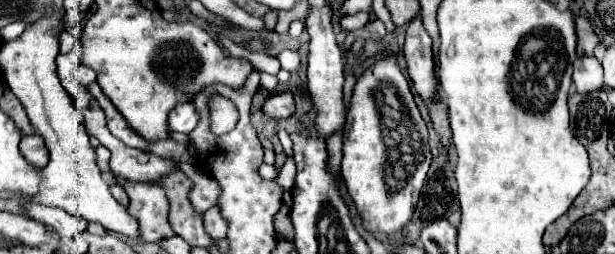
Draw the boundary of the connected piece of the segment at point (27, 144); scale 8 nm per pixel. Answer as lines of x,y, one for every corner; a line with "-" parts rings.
40,134
24,136
20,142
20,150
28,162
32,162
40,168
48,164
48,148
46,148
46,142

